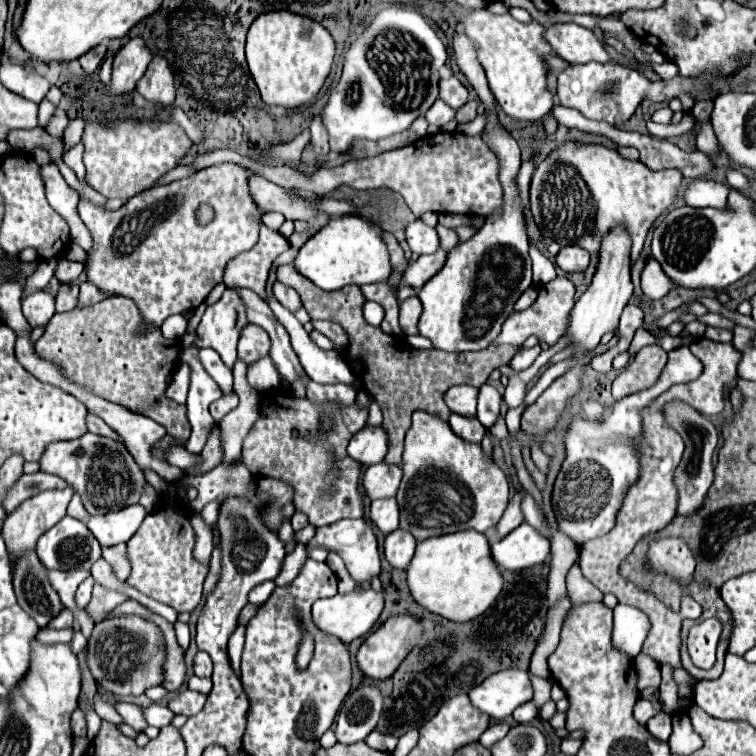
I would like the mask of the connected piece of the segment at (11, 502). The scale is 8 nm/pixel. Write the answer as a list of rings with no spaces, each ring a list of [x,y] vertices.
[[[42,471],[33,474],[26,474],[22,476],[8,492],[6,492],[6,498],[2,500],[2,506],[6,510],[6,514],[14,512],[16,506],[22,502],[22,500],[28,500],[30,496],[42,492],[42,490],[48,490],[48,488],[68,488],[70,484],[60,478],[60,476],[54,476],[54,474],[48,474]]]

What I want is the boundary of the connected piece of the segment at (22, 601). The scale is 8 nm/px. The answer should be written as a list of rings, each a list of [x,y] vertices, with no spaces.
[[[30,550],[24,556],[16,556],[12,572],[18,604],[30,618],[36,620],[40,628],[46,626],[64,606],[58,600],[58,594],[48,580],[48,570],[38,560],[36,550]]]

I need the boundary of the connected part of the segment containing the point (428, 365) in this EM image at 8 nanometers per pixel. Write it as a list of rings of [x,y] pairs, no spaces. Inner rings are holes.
[[[282,266],[278,268],[278,280],[282,284],[292,286],[310,314],[310,318],[324,318],[330,322],[336,322],[344,328],[348,334],[348,348],[344,350],[344,360],[352,368],[356,380],[362,384],[362,388],[378,402],[384,414],[382,428],[386,428],[388,436],[388,454],[384,458],[386,464],[400,464],[402,460],[402,446],[406,430],[410,428],[410,416],[414,410],[424,410],[430,414],[436,414],[444,422],[448,416],[448,406],[442,400],[444,392],[454,384],[470,384],[478,388],[484,384],[492,370],[504,366],[506,354],[516,354],[520,346],[508,346],[508,344],[490,344],[490,348],[484,348],[482,352],[434,352],[434,350],[416,350],[406,340],[400,340],[396,336],[384,334],[380,328],[370,326],[362,316],[362,304],[366,302],[360,288],[346,286],[338,292],[322,292],[316,284],[310,284],[304,276],[296,276],[294,266]]]

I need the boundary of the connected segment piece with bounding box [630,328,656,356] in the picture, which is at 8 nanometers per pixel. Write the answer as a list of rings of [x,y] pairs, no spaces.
[[[638,328],[636,334],[634,334],[632,344],[630,344],[630,354],[634,356],[640,348],[644,348],[648,344],[654,344],[654,342],[656,342],[656,336],[654,334],[650,334],[646,328]]]

